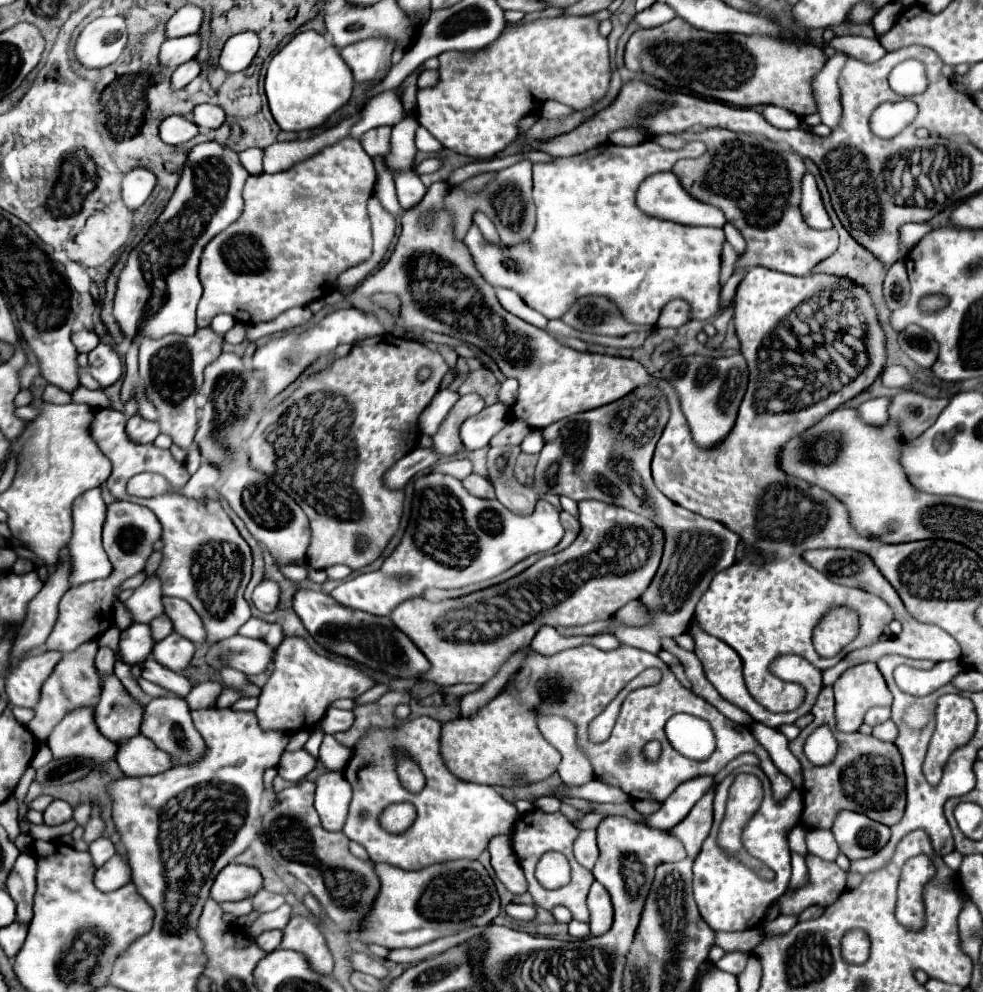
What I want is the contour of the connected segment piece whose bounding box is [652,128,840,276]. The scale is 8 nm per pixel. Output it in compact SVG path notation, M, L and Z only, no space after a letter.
M724 128L660 134L652 140L664 148L670 148L670 142L680 142L680 148L694 140L706 144L706 152L702 156L678 160L672 172L692 198L720 208L726 220L740 228L742 236L746 238L746 256L738 258L734 272L762 266L784 274L806 276L814 270L814 266L838 250L840 238L834 228L826 232L814 230L800 214L800 180L806 168L798 154L780 148L774 150L772 146L766 148L764 140L754 134Z

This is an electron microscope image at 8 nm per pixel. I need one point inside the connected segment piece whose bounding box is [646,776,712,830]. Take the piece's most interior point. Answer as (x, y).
(674, 810)

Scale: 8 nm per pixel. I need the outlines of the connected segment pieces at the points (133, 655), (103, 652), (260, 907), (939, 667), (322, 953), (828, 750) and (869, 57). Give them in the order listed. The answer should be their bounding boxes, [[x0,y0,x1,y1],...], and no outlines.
[[118,624,154,666],[96,646,116,680],[252,890,286,912],[894,660,964,696],[280,916,334,974],[804,726,836,764],[830,36,886,64]]

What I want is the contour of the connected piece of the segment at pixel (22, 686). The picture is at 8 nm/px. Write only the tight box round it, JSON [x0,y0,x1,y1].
[4,650,62,708]

